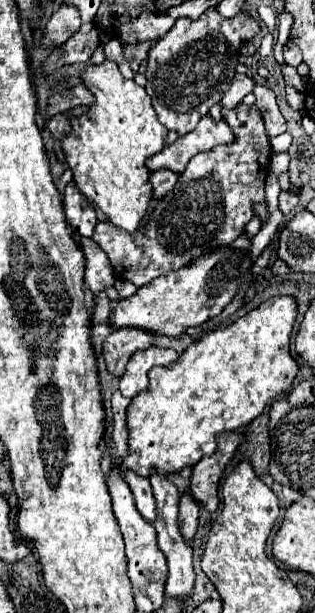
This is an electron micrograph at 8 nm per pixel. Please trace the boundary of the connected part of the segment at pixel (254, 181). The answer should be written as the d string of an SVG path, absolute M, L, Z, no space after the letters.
M240 104L234 110L224 110L224 118L228 126L234 126L234 142L194 156L172 192L154 204L148 216L148 250L144 250L144 238L140 234L130 236L110 222L96 224L92 240L108 254L116 278L144 286L160 274L178 270L204 252L212 252L216 246L232 244L252 220L254 204L264 200L264 180L272 146L258 108Z

